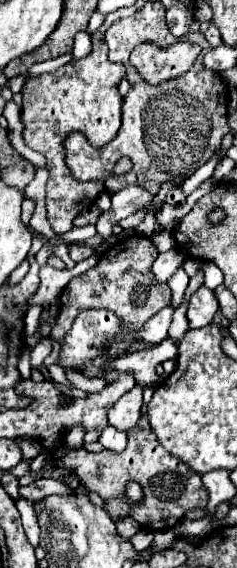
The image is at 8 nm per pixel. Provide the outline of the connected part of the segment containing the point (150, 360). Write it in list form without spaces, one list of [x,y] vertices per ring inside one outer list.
[[[166,337],[162,343],[148,347],[144,351],[134,351],[128,355],[122,355],[114,361],[116,371],[108,371],[104,373],[104,381],[112,383],[114,379],[118,379],[118,375],[122,375],[122,371],[134,371],[136,375],[136,383],[144,385],[144,387],[154,387],[160,377],[156,375],[156,365],[160,365],[166,359],[174,359],[178,355],[178,341]]]

